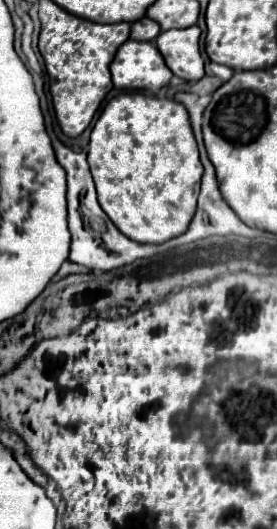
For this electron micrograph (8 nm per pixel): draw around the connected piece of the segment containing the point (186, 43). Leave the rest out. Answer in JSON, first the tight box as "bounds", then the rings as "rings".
{"bounds":[155,25,205,81],"rings":[[[193,25],[187,29],[161,31],[155,39],[167,67],[185,81],[197,81],[205,75],[203,57],[199,53],[199,35],[199,27]]]}

